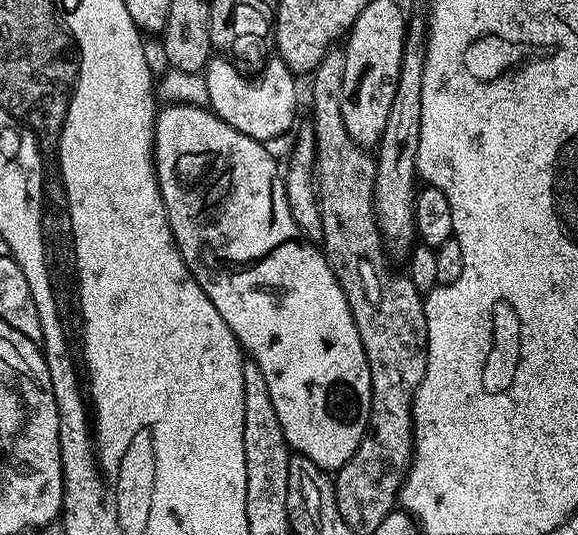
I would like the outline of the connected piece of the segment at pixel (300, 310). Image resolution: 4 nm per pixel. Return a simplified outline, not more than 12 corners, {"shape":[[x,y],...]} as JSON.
{"shape":[[156,114],[190,274],[297,456],[358,450],[370,366],[261,141]]}

